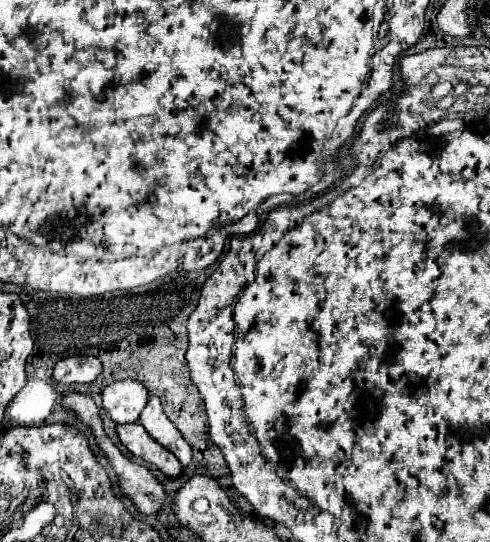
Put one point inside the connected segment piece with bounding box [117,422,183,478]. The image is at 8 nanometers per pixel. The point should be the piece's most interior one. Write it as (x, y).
(134, 437)

